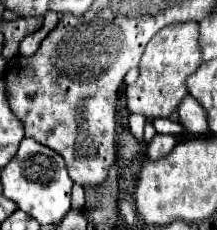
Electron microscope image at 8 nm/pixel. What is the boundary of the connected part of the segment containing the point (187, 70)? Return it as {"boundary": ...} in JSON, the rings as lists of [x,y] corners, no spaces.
{"boundary":[[[189,21],[189,23],[175,23],[171,27],[161,29],[147,45],[141,63],[139,63],[139,77],[133,85],[125,89],[127,97],[127,109],[131,113],[143,113],[149,119],[157,117],[169,117],[179,101],[187,95],[185,79],[195,73],[195,69],[201,65],[201,55],[199,55],[199,25]]]}

